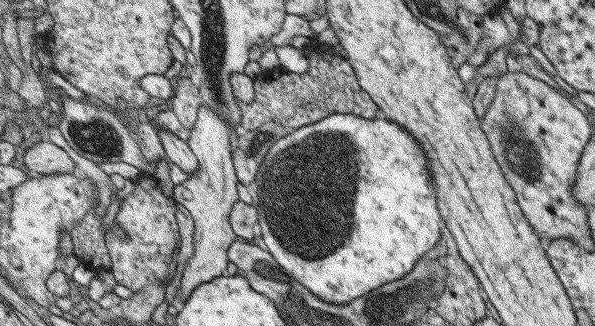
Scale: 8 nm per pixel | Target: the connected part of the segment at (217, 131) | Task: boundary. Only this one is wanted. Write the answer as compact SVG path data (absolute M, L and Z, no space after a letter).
M204 104L199 108L198 121L191 131L188 143L198 156L199 171L185 182L174 186L172 195L190 212L194 220L194 254L184 267L180 288L177 291L178 300L187 300L199 284L226 275L229 267L229 250L237 239L237 233L231 225L231 210L233 205L239 202L237 183L240 179L235 169L234 152L231 152L231 131L226 120Z

